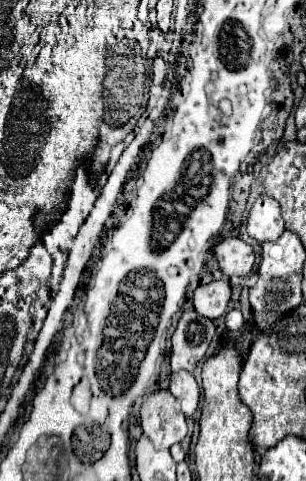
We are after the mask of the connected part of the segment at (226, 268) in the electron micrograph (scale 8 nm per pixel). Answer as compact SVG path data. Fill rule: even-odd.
M225 238L217 244L215 256L225 276L249 276L255 264L255 254L241 238Z

